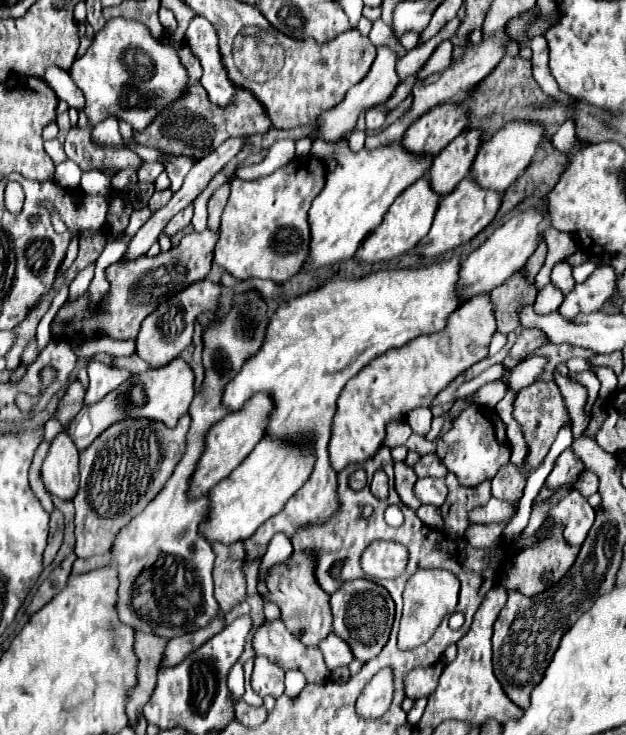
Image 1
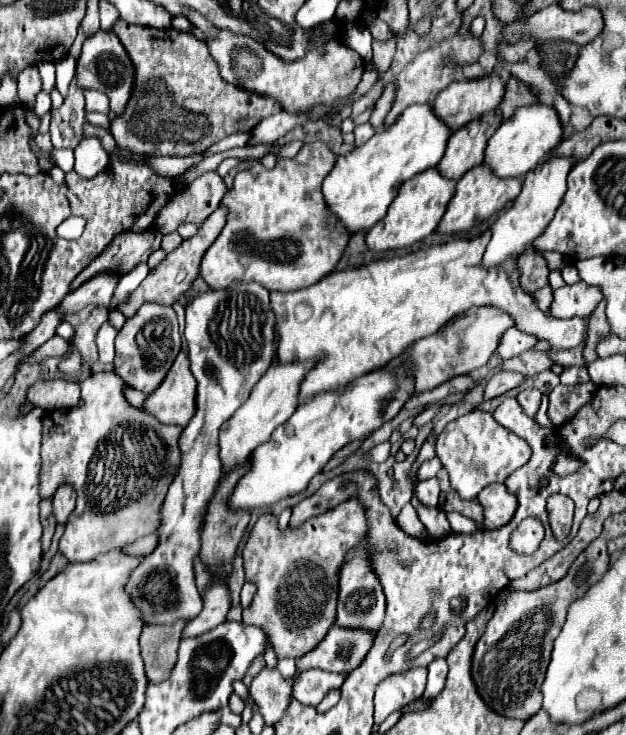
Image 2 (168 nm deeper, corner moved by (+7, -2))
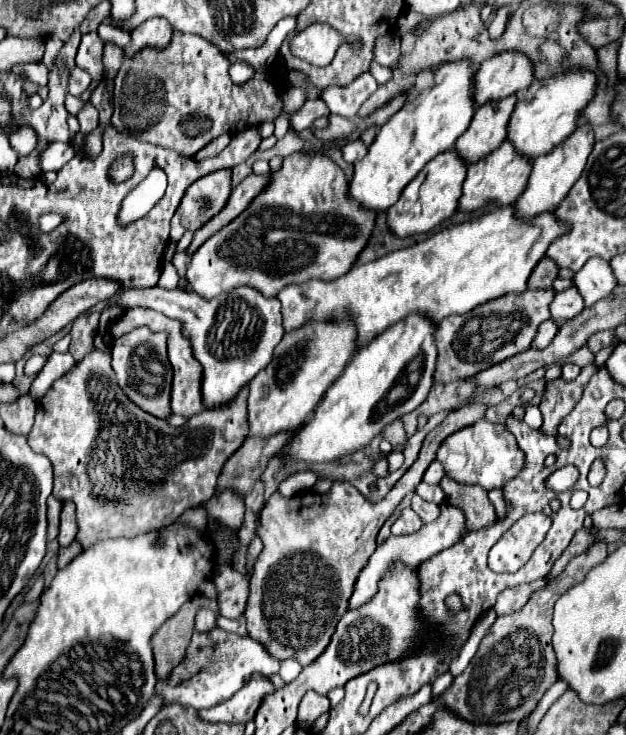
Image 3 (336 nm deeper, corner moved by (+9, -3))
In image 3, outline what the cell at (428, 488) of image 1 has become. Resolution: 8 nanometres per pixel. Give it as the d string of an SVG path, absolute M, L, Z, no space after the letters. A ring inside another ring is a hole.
M421 481L415 493L417 493L421 499L431 501L431 503L437 503L437 505L445 501L445 493L443 493L443 489L441 489L439 485L427 485L427 483Z

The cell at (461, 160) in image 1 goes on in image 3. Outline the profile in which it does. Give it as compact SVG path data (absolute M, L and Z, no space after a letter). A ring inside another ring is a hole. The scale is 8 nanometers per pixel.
M509 95L499 101L489 101L475 111L469 129L457 139L455 145L455 149L467 163L489 155L491 151L495 151L495 147L499 147L499 143L507 139L507 125L515 103L517 97Z

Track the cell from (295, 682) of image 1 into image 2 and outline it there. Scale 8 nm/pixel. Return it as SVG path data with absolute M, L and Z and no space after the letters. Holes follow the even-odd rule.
M279 658L277 660L277 670L281 672L281 676L283 678L293 678L295 676L295 672L297 672L297 668L295 668L295 662L291 660L291 658Z

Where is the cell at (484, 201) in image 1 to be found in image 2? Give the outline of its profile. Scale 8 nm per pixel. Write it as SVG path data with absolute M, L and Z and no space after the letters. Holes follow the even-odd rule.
M479 164L473 170L469 170L457 182L455 194L449 200L447 212L441 218L441 222L439 222L439 226L437 226L435 232L439 232L439 234L459 234L459 232L467 232L467 230L479 226L481 222L485 222L487 218L491 218L501 208L505 208L511 200L517 198L519 192L521 192L521 180L519 178L497 178L487 166Z

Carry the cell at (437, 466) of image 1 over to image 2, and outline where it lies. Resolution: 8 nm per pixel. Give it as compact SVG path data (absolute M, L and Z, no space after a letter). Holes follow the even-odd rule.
M435 456L435 458L431 458L431 460L427 460L427 462L423 462L423 464L419 466L419 470L417 470L417 480L433 478L439 470L441 470L441 462L439 462L439 458Z

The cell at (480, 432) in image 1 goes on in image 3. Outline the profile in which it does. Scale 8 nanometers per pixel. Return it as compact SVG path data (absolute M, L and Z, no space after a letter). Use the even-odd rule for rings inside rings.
M479 419L477 423L449 435L437 451L437 461L457 483L481 485L485 491L503 487L523 469L523 453L519 453L515 437L507 431L505 425L489 423L487 419Z

